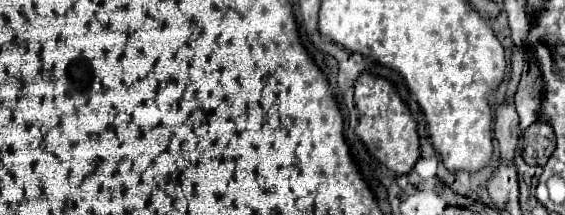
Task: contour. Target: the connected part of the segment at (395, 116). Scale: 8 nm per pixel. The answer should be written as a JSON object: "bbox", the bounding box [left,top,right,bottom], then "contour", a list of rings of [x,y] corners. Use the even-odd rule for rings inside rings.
{"bbox":[355,73,421,177],"contour":[[[361,73],[355,81],[355,107],[359,111],[359,125],[355,131],[369,149],[369,153],[397,177],[407,175],[419,159],[421,149],[417,123],[413,121],[409,107],[403,103],[395,87],[383,77],[377,77],[373,73]]]}

